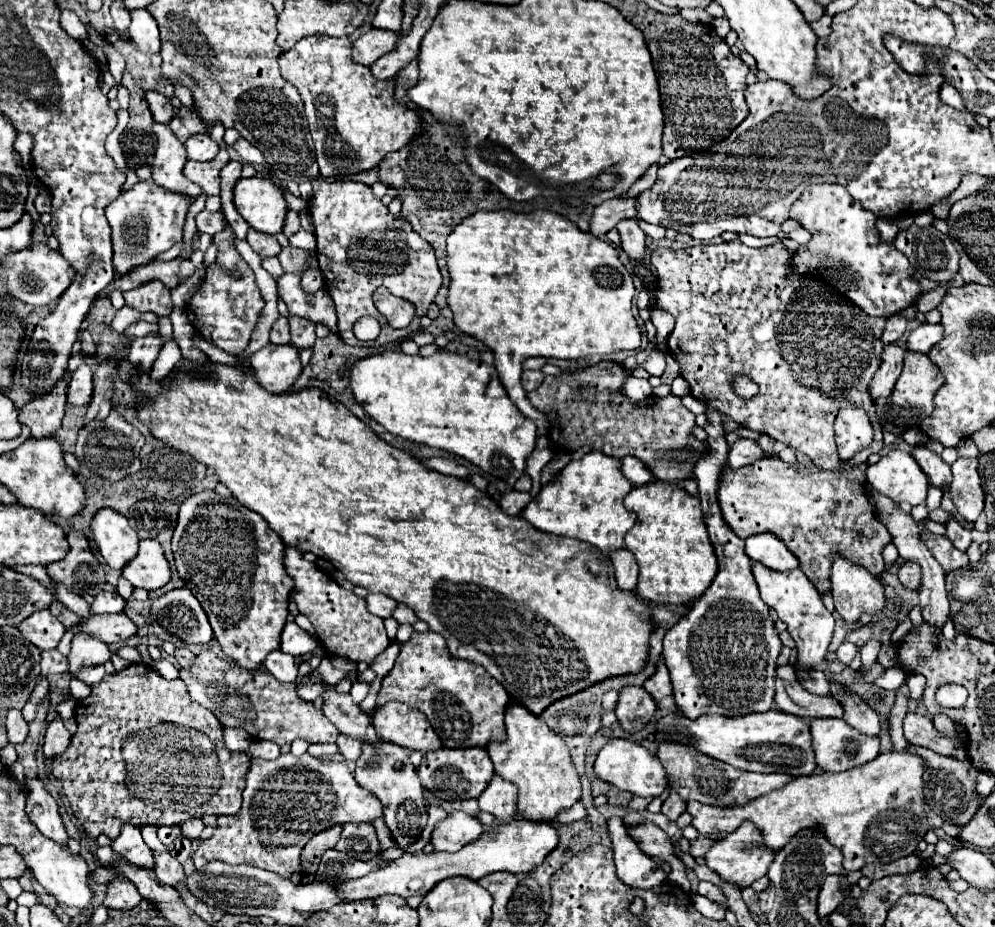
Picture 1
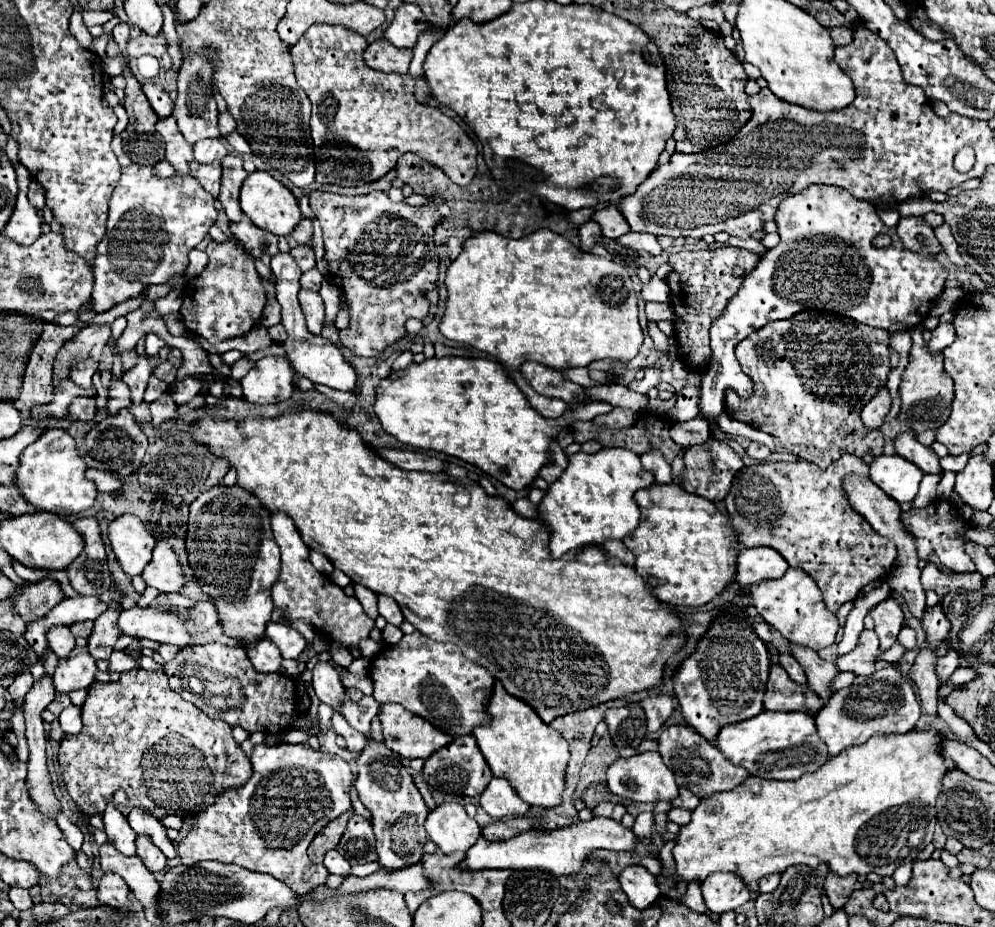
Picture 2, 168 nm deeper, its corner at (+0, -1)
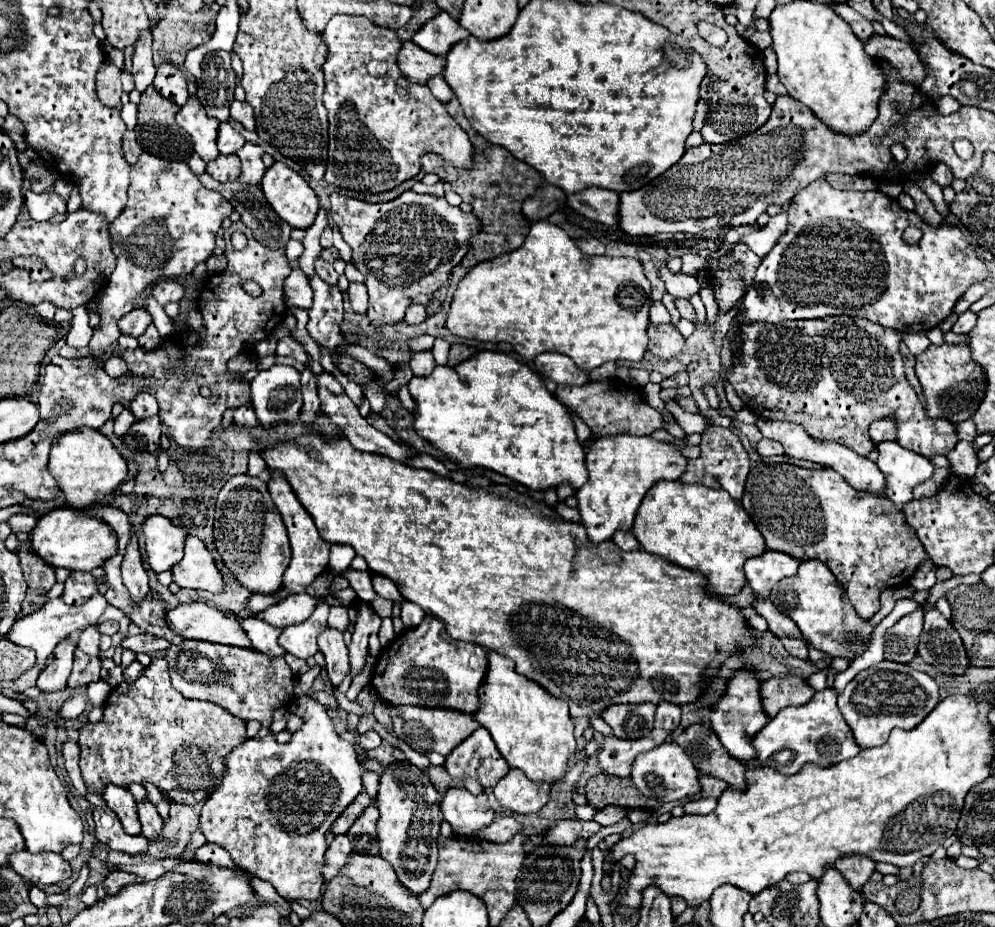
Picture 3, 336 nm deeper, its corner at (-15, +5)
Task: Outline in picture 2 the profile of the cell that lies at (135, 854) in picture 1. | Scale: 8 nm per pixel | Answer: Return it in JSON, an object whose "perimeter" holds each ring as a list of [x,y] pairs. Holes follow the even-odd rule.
{"perimeter":[[[113,805],[103,811],[103,825],[107,833],[107,841],[117,847],[123,855],[135,855],[135,831],[129,827],[127,817]]]}

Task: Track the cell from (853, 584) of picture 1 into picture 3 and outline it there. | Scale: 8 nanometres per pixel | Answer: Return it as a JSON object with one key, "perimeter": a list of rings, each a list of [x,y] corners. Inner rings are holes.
{"perimeter":[[[918,607],[916,611],[904,615],[894,627],[886,631],[886,659],[898,663],[910,663],[916,655],[918,637],[922,631],[922,617],[924,609]]]}

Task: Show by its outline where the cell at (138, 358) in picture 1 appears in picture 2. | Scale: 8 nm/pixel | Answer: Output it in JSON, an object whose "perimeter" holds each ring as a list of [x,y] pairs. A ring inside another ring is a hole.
{"perimeter":[[[137,345],[137,355],[139,355],[139,363],[127,371],[123,375],[123,381],[129,385],[131,389],[131,403],[133,405],[141,405],[143,403],[143,391],[147,387],[147,381],[151,377],[151,365],[149,365],[149,357],[145,353],[145,347],[143,345]]]}

